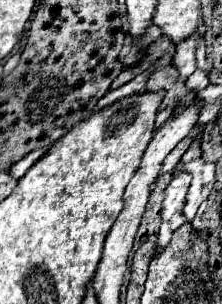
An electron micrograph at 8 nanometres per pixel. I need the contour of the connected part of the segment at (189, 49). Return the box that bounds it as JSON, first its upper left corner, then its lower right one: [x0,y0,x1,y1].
[174,33,200,79]

